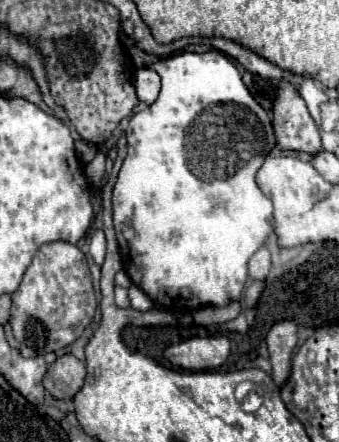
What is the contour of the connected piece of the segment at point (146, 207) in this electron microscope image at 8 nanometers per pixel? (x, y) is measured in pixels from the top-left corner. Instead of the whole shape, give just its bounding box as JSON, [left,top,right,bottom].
[112,51,276,313]

